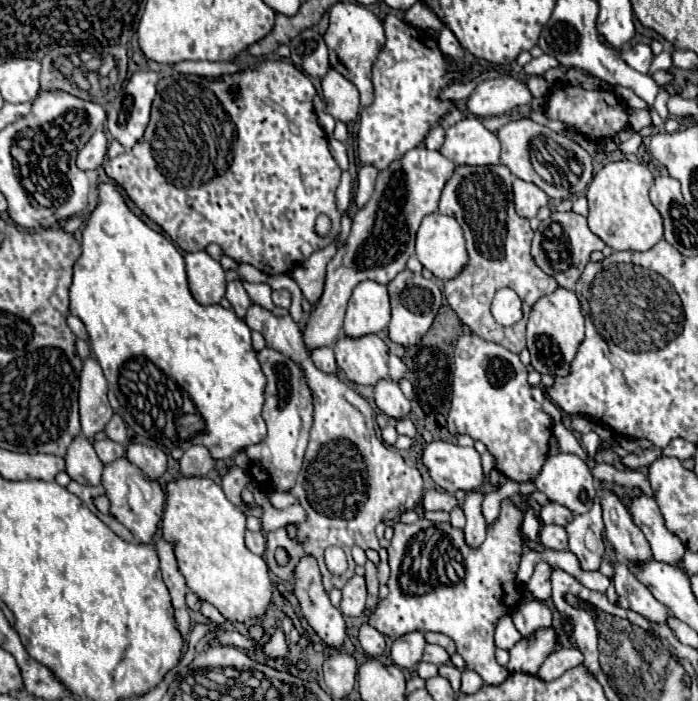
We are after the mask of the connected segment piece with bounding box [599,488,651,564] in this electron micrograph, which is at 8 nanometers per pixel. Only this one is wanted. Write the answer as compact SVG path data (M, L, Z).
M609 488L599 492L605 536L617 552L617 558L623 562L647 562L651 560L651 546L643 536L641 528L631 520L631 514L623 500Z

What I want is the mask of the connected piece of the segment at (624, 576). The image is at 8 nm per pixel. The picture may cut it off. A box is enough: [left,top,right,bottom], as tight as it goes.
[613,562,669,624]

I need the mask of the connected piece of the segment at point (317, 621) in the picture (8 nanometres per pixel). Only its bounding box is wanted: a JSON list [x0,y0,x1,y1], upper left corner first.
[293,554,347,650]

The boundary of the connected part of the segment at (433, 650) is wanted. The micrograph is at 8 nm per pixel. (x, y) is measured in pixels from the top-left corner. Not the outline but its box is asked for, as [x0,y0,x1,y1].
[421,644,449,666]

